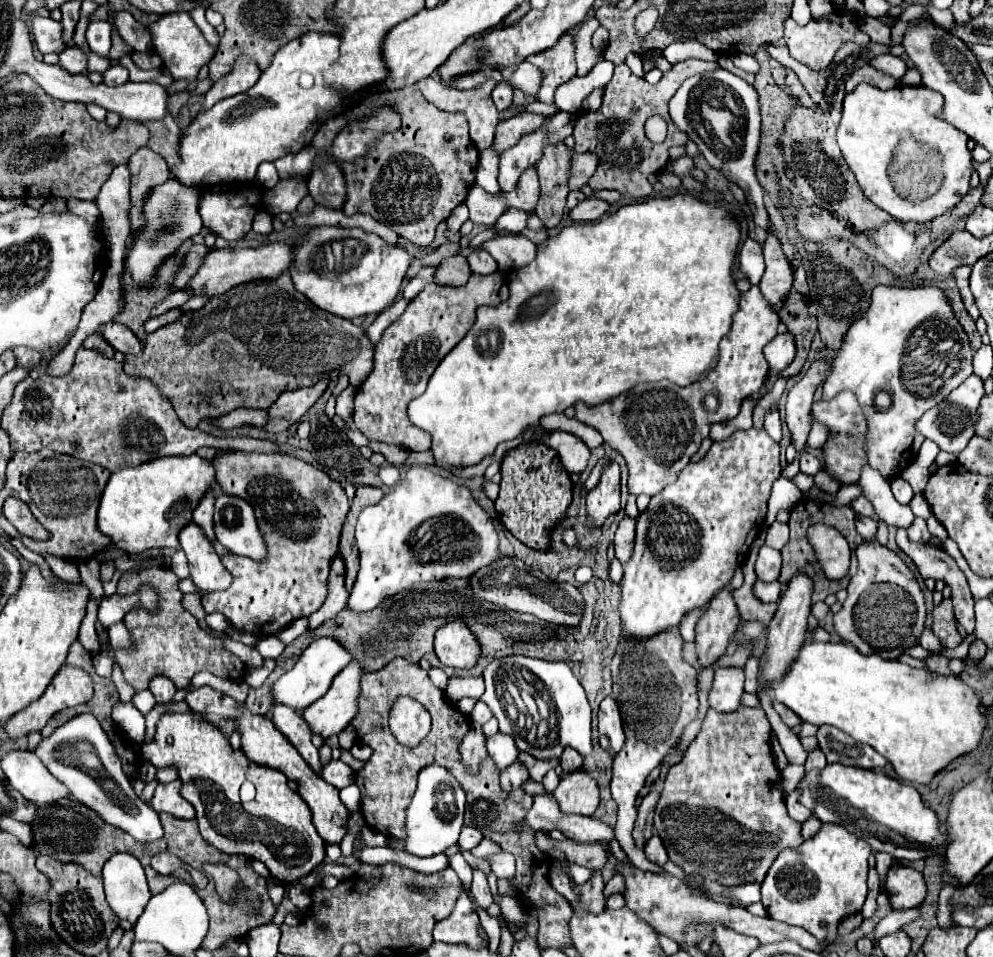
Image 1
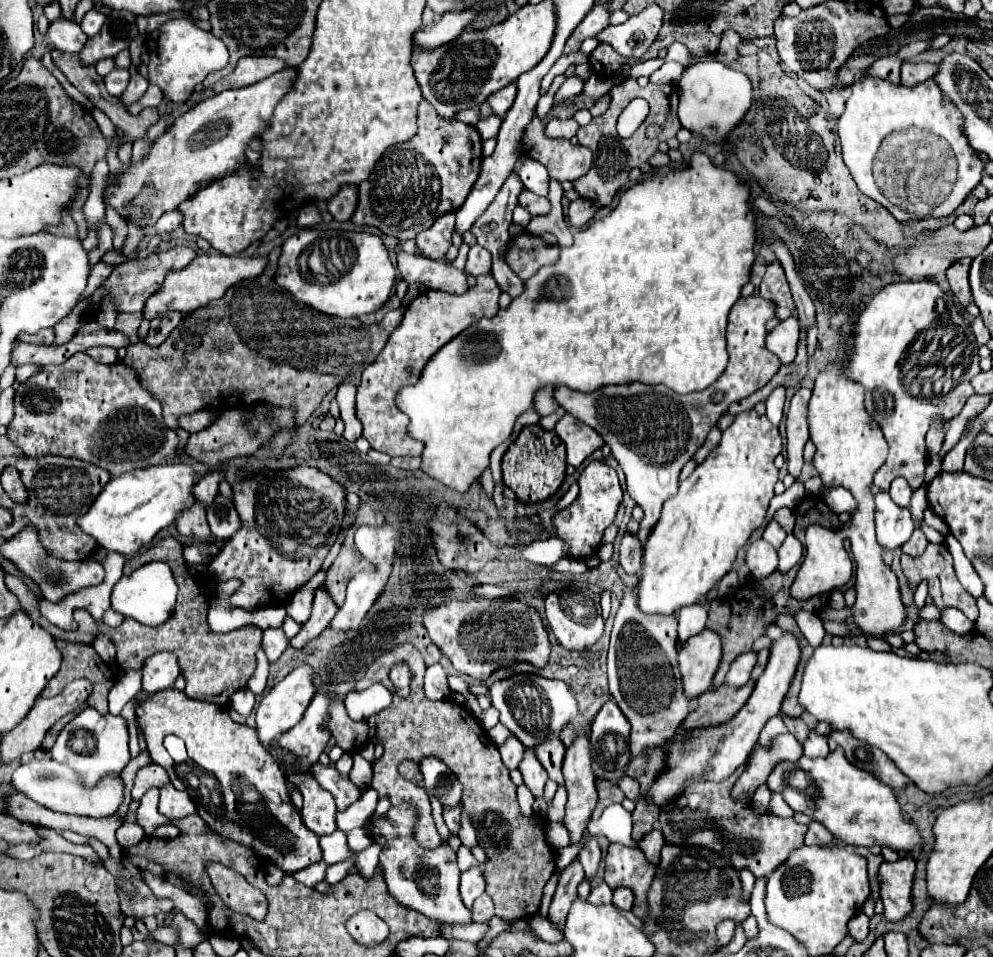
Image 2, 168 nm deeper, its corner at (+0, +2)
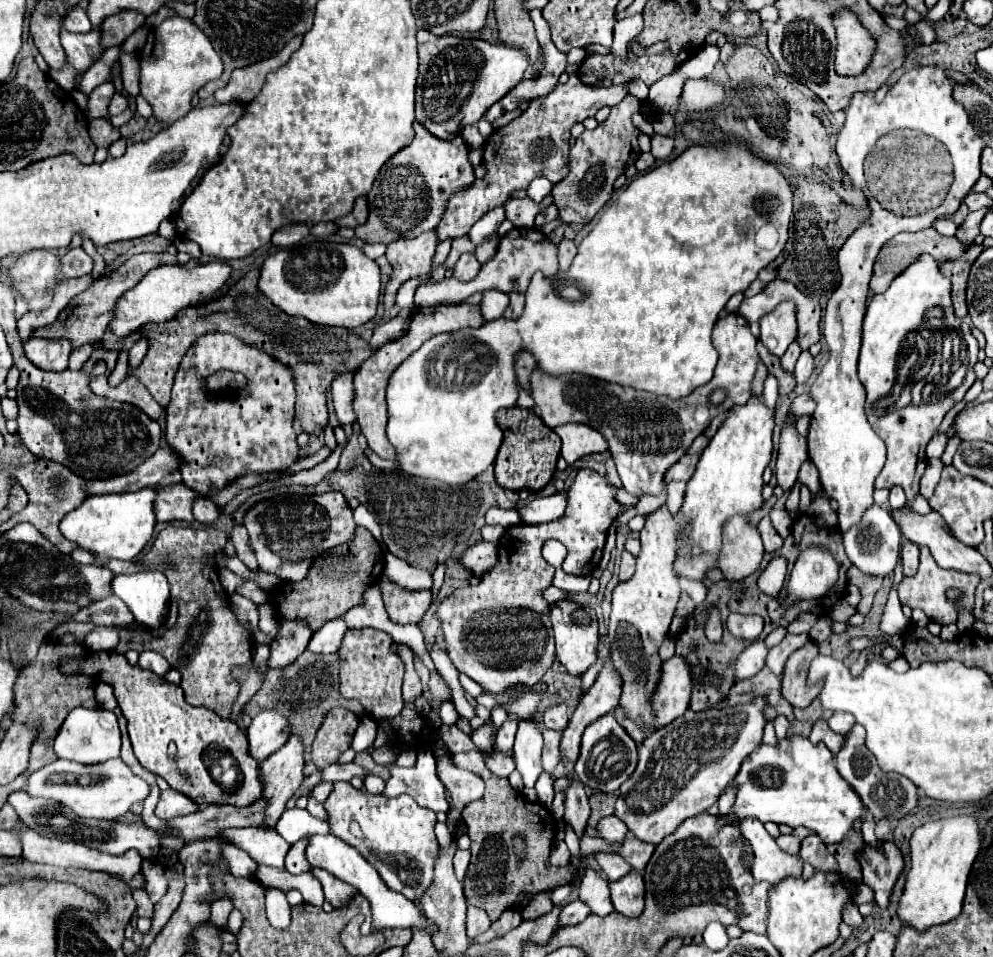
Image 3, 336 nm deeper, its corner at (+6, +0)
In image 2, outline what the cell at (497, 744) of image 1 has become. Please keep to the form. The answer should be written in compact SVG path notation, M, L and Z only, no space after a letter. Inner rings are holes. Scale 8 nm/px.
M498 723L494 729L488 731L488 737L490 737L490 741L494 741L496 745L500 745L502 741L506 741L506 739L510 737L510 731L508 731L508 727L504 727L502 723Z

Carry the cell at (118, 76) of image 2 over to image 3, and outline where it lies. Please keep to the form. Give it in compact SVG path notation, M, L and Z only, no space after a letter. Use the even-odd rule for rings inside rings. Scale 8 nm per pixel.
M108 81L108 83L98 85L98 87L90 93L90 97L88 97L90 117L98 119L98 117L106 117L106 115L108 115L108 103L110 103L114 91L116 91L116 89L114 89L114 83Z

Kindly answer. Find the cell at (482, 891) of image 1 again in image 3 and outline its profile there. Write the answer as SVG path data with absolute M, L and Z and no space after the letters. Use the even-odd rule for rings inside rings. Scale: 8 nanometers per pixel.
M468 907L468 919L466 919L466 933L468 933L468 939L474 939L476 935L484 933L486 929L490 927L490 917L484 909L478 909L478 907Z

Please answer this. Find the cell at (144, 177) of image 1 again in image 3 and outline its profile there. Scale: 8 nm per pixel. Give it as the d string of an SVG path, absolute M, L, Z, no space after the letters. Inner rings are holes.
M88 343L88 345L82 345L80 349L76 349L70 357L70 369L80 369L80 365L84 365L90 359L90 355L94 351L94 345L96 343Z

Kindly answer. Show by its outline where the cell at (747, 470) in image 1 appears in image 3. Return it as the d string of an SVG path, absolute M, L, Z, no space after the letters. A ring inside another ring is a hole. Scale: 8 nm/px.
M750 397L746 405L730 409L728 419L710 439L696 465L696 473L686 483L684 503L678 511L678 555L674 571L678 577L702 581L710 569L716 567L722 547L722 527L730 517L750 517L762 509L762 473L772 457L772 429L774 415L766 409L762 397ZM692 547L700 547L700 555L692 555Z

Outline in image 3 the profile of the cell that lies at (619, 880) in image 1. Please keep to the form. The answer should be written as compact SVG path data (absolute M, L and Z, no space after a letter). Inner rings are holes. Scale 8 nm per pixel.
M580 899L570 901L570 903L562 909L560 925L558 925L558 927L562 927L562 925L576 925L576 923L582 923L582 921L588 917L588 913L590 913L590 907L588 907L584 901L580 901Z

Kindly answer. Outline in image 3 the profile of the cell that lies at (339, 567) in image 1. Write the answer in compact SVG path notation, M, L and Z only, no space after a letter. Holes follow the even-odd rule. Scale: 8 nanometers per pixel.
M286 619L280 627L280 637L272 643L270 653L270 667L286 667L306 649L312 637L312 629L308 629L306 621L300 619Z

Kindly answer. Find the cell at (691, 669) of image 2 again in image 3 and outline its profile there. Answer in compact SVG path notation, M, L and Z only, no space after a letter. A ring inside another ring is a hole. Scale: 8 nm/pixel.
M674 655L662 663L662 677L652 701L656 727L664 727L680 717L692 697L692 667L684 655Z

